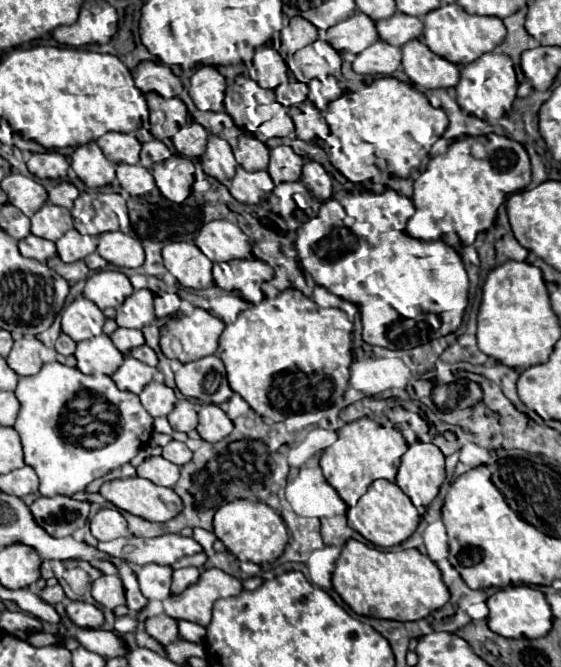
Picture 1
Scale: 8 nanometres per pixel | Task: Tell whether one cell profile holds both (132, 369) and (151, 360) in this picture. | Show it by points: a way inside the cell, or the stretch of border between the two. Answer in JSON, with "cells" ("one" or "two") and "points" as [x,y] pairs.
{"cells":"two","points":[[125,357],[140,360],[140,362],[144,362],[144,364],[152,366]]}

